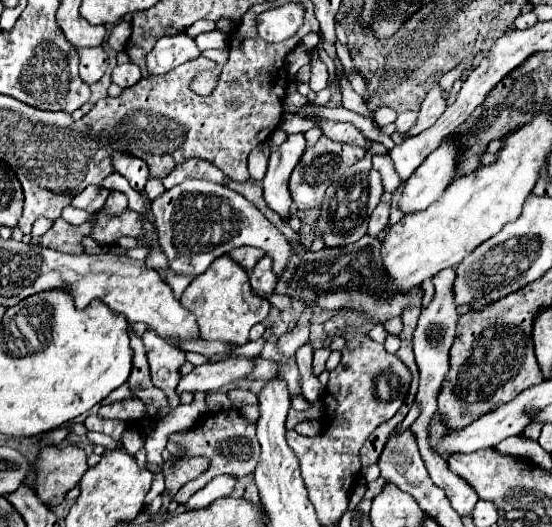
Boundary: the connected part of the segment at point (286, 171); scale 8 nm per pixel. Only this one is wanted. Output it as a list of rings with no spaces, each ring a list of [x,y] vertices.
[[[290,134],[288,140],[278,146],[270,154],[268,172],[262,180],[264,186],[264,200],[270,210],[274,210],[282,222],[288,222],[292,216],[292,200],[290,190],[286,188],[286,180],[290,178],[290,172],[302,158],[302,152],[306,150],[304,134]]]

